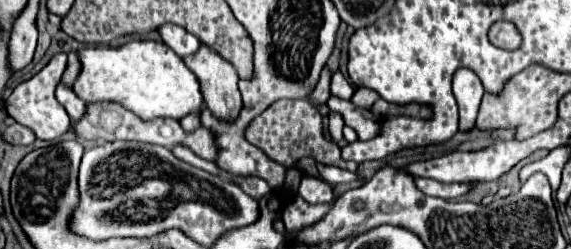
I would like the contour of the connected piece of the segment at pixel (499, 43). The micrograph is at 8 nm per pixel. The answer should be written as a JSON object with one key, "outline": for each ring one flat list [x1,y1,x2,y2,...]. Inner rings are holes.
{"outline":[[498,21,489,29,488,38,490,42,499,48,514,50,517,49,522,37,513,23]]}

